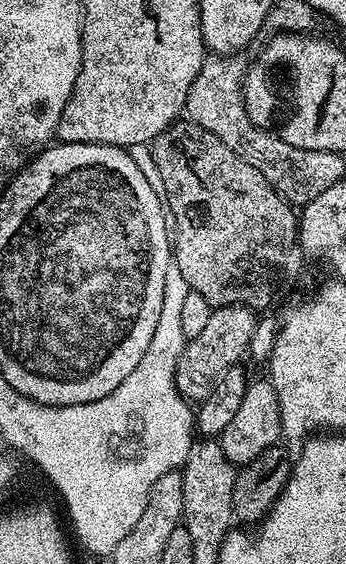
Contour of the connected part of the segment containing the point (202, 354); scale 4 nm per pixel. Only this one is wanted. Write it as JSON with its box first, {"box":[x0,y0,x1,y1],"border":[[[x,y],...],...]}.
{"box":[176,307,256,401],"border":[[[216,307],[212,317],[208,317],[208,326],[200,332],[200,337],[187,342],[184,353],[176,365],[176,385],[182,398],[187,401],[201,401],[207,399],[216,389],[216,381],[228,373],[228,369],[239,366],[247,354],[256,315],[248,307]]]}

